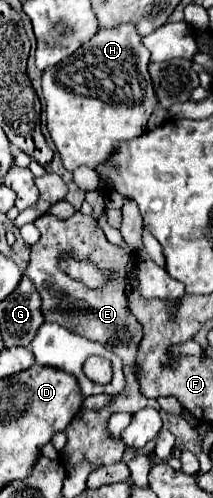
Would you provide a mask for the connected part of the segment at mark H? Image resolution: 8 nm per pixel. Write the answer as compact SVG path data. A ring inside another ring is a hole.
M122 23L118 27L108 27L108 29L100 27L96 35L86 45L82 45L74 55L66 57L56 67L44 71L42 91L46 99L48 133L62 157L66 171L72 173L80 165L96 169L100 163L108 163L118 143L130 141L146 131L148 117L152 115L158 99L154 95L154 85L148 73L150 51L146 51L140 39L142 37L138 35L132 23Z

